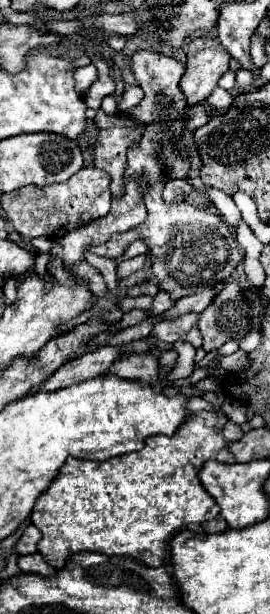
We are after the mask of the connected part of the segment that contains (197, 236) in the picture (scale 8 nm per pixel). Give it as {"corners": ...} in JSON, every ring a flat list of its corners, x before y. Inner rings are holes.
{"corners":[[161,178,153,186,143,186,143,204,147,206,147,220,129,232,109,238,105,244,90,246,88,250,99,256,114,259,122,256,133,240,145,240,149,246,149,260,153,274,159,280,161,290,169,292,173,298,183,298,207,288,219,286,231,276,239,262,243,262,243,252,237,244,235,230,221,222,219,214,191,206,189,202,169,204,161,198,165,182],[181,212,189,212,181,218],[201,264,201,266,199,266]]}

